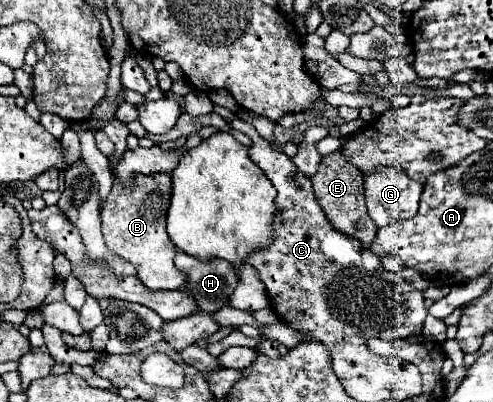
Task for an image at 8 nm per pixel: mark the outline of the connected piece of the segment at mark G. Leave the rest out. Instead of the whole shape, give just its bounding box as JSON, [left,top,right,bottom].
[363,166,423,228]

